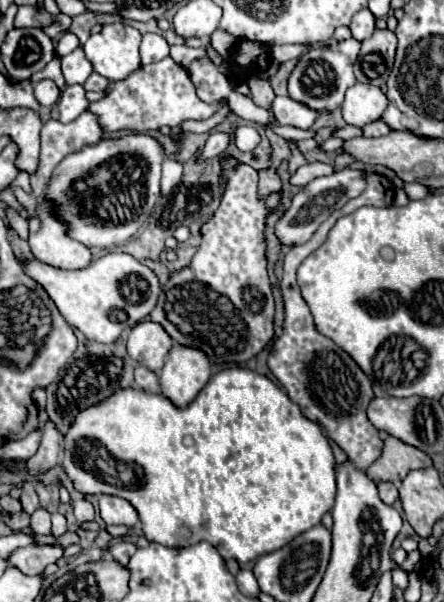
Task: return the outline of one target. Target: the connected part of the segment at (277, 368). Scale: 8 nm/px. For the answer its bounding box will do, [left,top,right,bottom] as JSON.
[267,173,395,471]

